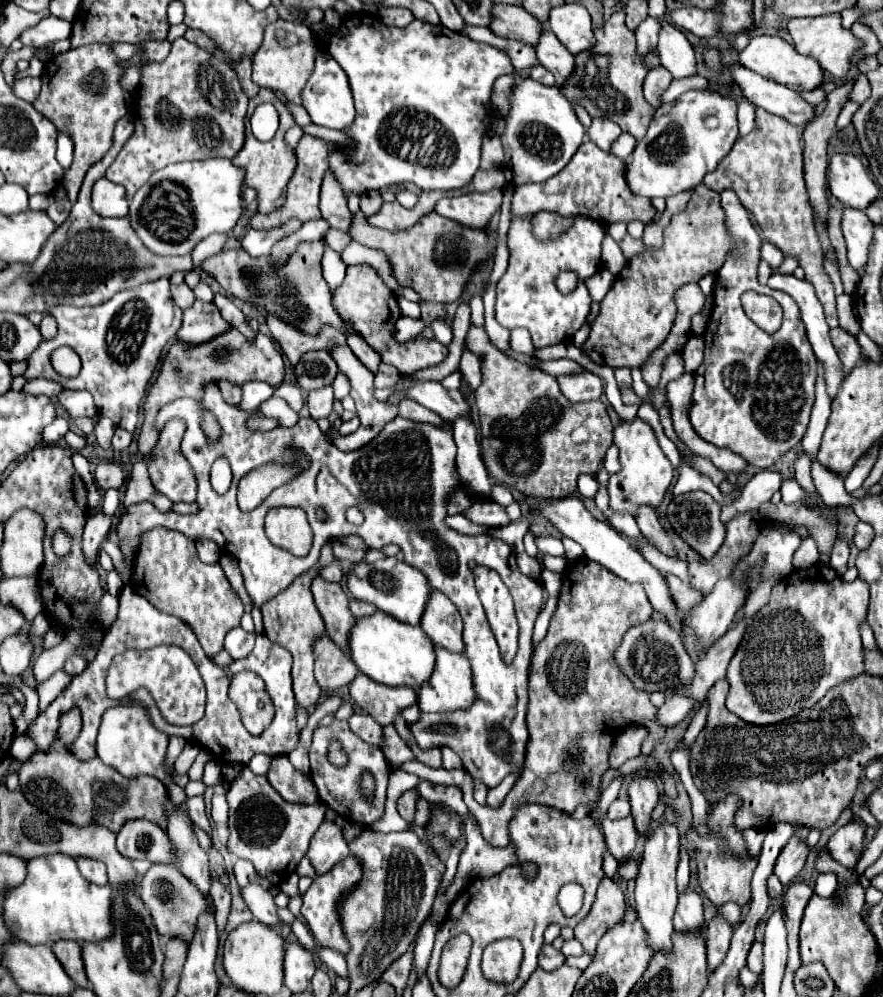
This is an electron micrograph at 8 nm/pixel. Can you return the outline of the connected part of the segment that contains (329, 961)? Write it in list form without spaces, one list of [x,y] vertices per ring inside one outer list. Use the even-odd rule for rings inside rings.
[[[317,947],[315,951],[317,951],[319,959],[321,959],[329,969],[333,969],[337,975],[341,975],[341,977],[347,979],[347,967],[343,967],[345,957],[343,957],[339,951],[333,951],[333,949],[327,949],[327,947]]]

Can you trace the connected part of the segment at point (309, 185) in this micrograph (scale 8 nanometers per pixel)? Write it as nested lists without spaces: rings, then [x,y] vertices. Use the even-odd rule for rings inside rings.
[[[303,135],[303,139],[299,141],[295,153],[297,153],[299,165],[297,165],[297,169],[295,169],[295,175],[293,175],[291,181],[289,181],[287,199],[285,199],[283,207],[279,207],[277,211],[271,211],[269,215],[255,213],[253,219],[251,219],[251,227],[253,227],[253,229],[271,229],[271,227],[275,227],[275,225],[285,223],[285,221],[291,219],[291,217],[299,217],[303,223],[321,217],[321,213],[319,213],[319,187],[321,187],[321,179],[323,179],[325,173],[327,173],[329,145],[327,145],[323,139],[317,139],[317,137],[311,137],[311,135]]]

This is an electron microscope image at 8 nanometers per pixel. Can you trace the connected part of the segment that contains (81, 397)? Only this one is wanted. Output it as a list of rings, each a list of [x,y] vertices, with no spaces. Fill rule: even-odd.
[[[63,389],[59,393],[59,405],[69,413],[71,421],[75,421],[77,417],[95,417],[97,409],[93,403],[93,397],[87,391],[71,391],[71,389]]]

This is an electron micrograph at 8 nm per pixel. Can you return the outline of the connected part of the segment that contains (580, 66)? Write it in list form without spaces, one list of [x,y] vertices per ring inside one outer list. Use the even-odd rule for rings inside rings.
[[[615,11],[603,27],[595,31],[597,45],[575,55],[575,69],[561,85],[561,93],[573,103],[585,107],[591,117],[611,119],[637,141],[645,137],[655,109],[643,97],[643,77],[649,69],[635,57],[635,35],[625,25],[625,13]]]

